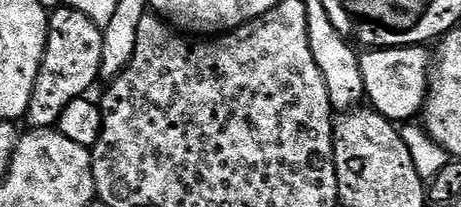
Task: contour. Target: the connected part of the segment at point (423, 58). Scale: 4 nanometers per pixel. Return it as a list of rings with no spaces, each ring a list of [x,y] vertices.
[[[427,47],[374,48],[360,56],[364,94],[375,111],[393,122],[408,122],[421,115],[430,83],[430,52]]]

